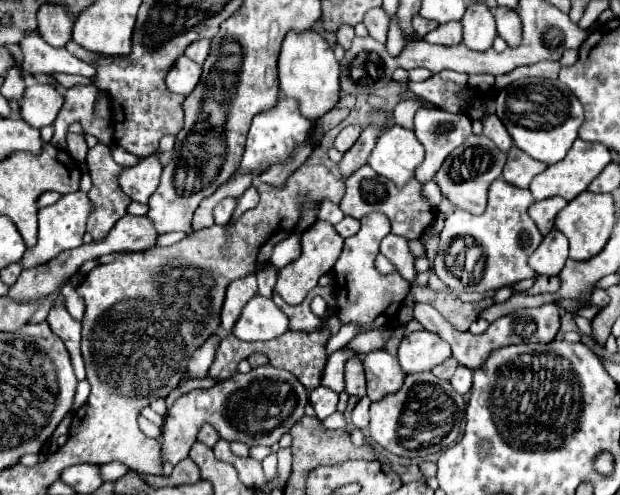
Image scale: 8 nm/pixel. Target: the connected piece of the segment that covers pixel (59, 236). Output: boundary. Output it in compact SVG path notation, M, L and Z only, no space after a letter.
M78 190L72 194L64 194L54 206L42 208L40 210L40 234L38 234L38 242L34 248L26 250L24 258L22 258L22 266L24 268L32 268L32 266L40 266L52 258L56 258L60 252L64 250L72 250L78 248L82 244L82 236L86 232L86 218L92 210L92 204L88 200L88 194Z

